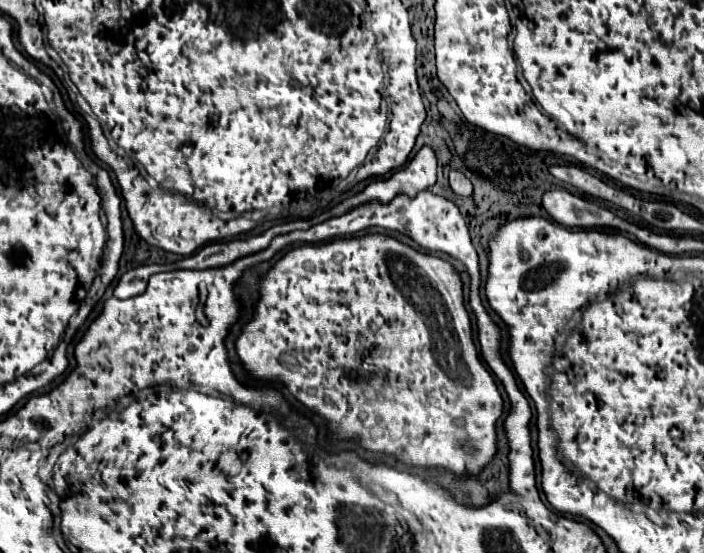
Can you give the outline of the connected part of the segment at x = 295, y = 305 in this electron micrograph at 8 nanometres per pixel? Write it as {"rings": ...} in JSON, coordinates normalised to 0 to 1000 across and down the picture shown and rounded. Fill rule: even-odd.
{"rings":[[[524,420],[524,423],[516,423],[516,427],[479,430],[479,434],[473,434],[473,438],[456,438],[456,441],[447,441],[447,445],[425,445],[425,448],[408,456],[408,459],[405,459],[399,470],[393,470],[391,477],[393,477],[393,481],[382,485],[382,488],[368,503],[368,510],[365,510],[368,542],[365,542],[365,553],[362,553],[359,575],[357,575],[357,582],[351,582],[351,586],[342,593],[342,604],[334,611],[334,640],[337,640],[337,647],[339,647],[339,655],[342,655],[342,665],[348,665],[351,676],[357,673],[359,687],[399,691],[399,694],[402,694],[402,698],[416,712],[419,723],[425,723],[433,738],[445,741],[447,749],[453,749],[453,752],[459,752],[459,756],[464,759],[464,770],[467,770],[467,792],[470,792],[473,799],[484,799],[484,796],[507,796],[510,807],[518,810],[521,817],[544,817],[544,821],[553,821],[553,825],[558,825],[564,835],[572,835],[572,839],[578,839],[578,843],[638,850],[638,854],[643,854],[646,861],[652,861],[655,868],[658,868],[663,857],[669,857],[669,861],[675,861],[675,864],[683,861],[686,850],[700,835],[700,828],[703,828],[703,821],[706,821],[706,759],[709,759],[712,749],[714,749],[714,720],[712,720],[712,712],[709,712],[709,705],[706,705],[706,694],[703,694],[697,673],[689,665],[689,658],[686,658],[686,651],[683,651],[683,644],[680,644],[680,637],[678,637],[678,626],[675,626],[675,618],[672,618],[669,575],[666,575],[666,564],[661,561],[661,542],[658,542],[658,510],[655,510],[655,499],[652,499],[649,485],[643,485],[641,474],[635,474],[635,470],[629,470],[629,467],[621,467],[621,463],[612,463],[612,459],[604,459],[604,456],[595,456],[595,452],[589,452],[589,448],[584,448],[584,445],[578,445],[578,441],[567,438],[564,430],[558,430],[558,427],[553,427],[553,423],[544,423],[544,420]],[[507,669],[516,669],[516,684],[504,676]]]}

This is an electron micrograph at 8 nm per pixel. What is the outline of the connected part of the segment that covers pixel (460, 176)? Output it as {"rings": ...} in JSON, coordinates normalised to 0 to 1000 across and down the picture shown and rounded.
{"rings":[[[641,307],[638,311],[638,333],[641,333],[646,351],[655,351],[655,354],[666,354],[669,351],[666,322],[658,311],[652,311],[652,307]]]}

